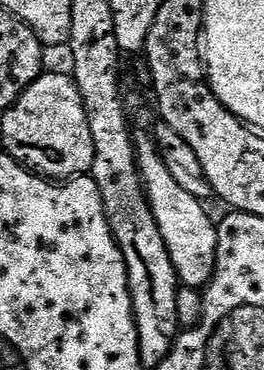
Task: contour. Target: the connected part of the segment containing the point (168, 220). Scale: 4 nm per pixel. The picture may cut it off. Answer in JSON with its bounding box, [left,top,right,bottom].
[135,134,217,289]

